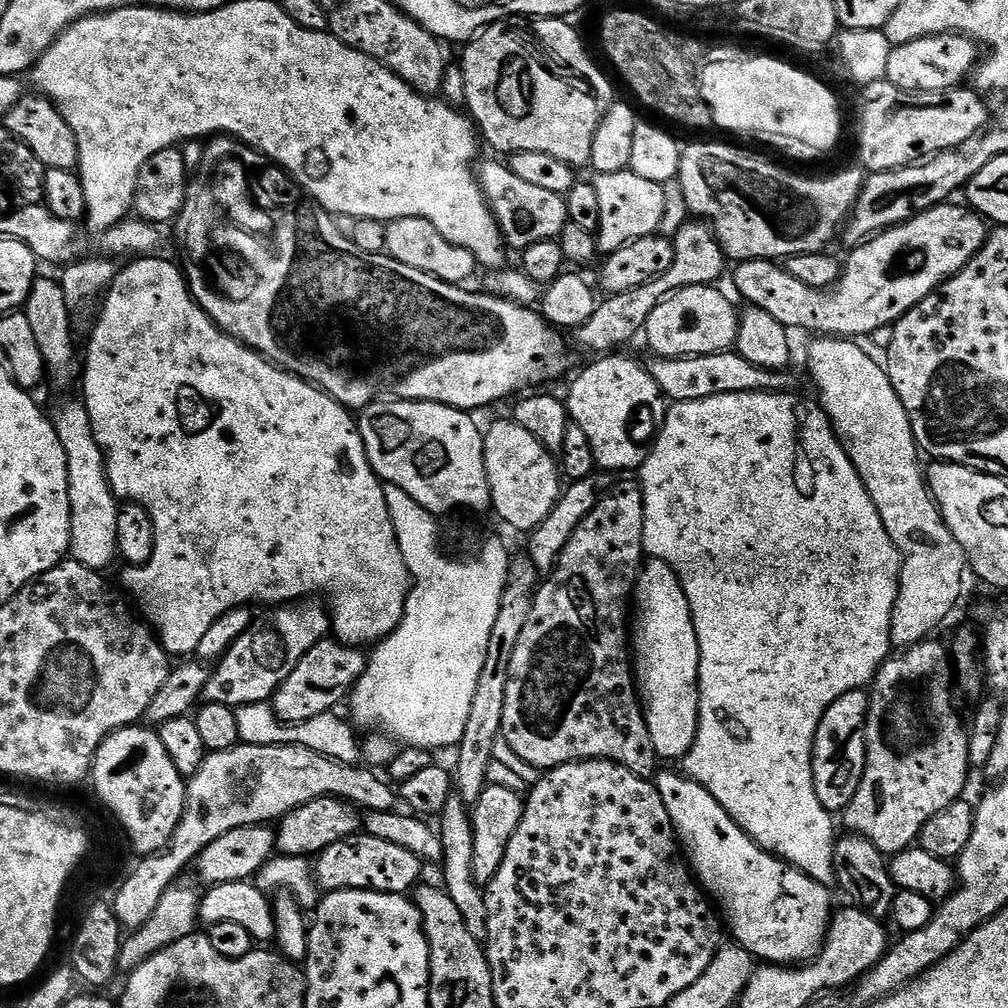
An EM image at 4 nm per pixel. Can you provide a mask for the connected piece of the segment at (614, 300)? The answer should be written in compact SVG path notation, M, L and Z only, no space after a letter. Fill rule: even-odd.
M707 223L684 224L682 230L678 230L678 234L672 240L672 249L674 262L670 262L670 270L666 270L666 274L637 288L605 295L597 303L594 314L590 314L590 322L575 329L574 336L586 351L596 352L595 354L612 354L623 349L620 348L623 344L630 343L635 338L636 332L638 336L638 330L644 329L650 314L654 314L654 306L658 306L666 297L683 288L703 284L715 285L716 279L724 272L725 254Z

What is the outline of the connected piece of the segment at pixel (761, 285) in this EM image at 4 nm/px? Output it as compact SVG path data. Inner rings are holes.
M945 202L936 208L926 210L922 214L918 214L914 218L910 218L905 224L900 224L897 228L888 228L884 232L880 232L877 236L870 240L864 241L859 248L851 249L848 264L843 265L838 283L831 290L822 288L812 288L806 282L798 282L798 278L794 278L794 274L790 274L787 267L781 266L774 260L742 260L735 265L736 273L733 274L732 280L736 283L736 292L742 299L753 308L761 308L766 310L766 314L771 314L773 318L778 318L778 322L782 322L784 327L789 330L795 328L805 328L808 332L816 332L821 337L835 336L837 338L861 338L860 336L868 336L871 332L876 332L879 328L887 329L889 326L895 325L897 320L901 320L914 306L918 306L918 302L922 302L922 298L926 298L940 284L946 283L954 274L958 274L965 268L968 263L974 258L974 254L978 254L978 250L982 247L985 240L988 239L990 231L989 225L986 223L983 216L979 212L973 212L971 207L963 206L959 208L956 202Z

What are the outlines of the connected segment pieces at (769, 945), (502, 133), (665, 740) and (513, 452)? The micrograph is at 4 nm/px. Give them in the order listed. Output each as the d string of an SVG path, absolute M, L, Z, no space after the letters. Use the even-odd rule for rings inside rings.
M657 771L654 783L662 802L666 802L666 814L670 814L670 822L691 871L701 889L711 897L715 907L722 913L727 931L728 928L732 931L731 939L760 962L799 966L813 959L824 946L824 935L828 932L834 911L832 900L828 897L829 889L800 869L785 864L780 857L772 855L765 848L758 847L740 829L738 822L734 822L734 818L722 810L710 790L689 780L679 771L676 772Z
M514 16L506 20L497 20L495 24L488 25L467 45L464 52L462 67L465 76L466 90L466 112L474 121L483 143L488 144L496 152L511 154L522 150L538 150L538 154L551 154L553 158L558 158L558 162L566 162L570 167L580 170L582 166L591 165L592 151L594 150L594 136L606 110L614 103L612 96L612 84L604 77L604 72L592 61L590 53L584 49L584 40L568 25L569 21L564 18L529 18L527 16Z
M645 559L640 571L636 574L634 615L630 620L630 655L634 661L634 675L640 698L640 706L644 710L644 717L646 718L646 730L650 730L650 742L654 742L656 755L661 761L683 761L684 755L694 746L694 738L698 734L698 718L700 717L700 647L698 646L698 634L694 630L694 618L690 610L690 602L686 598L683 586L680 585L680 579L676 577L676 571L669 564L661 560Z
M511 418L492 424L483 433L484 465L490 486L491 511L497 512L512 528L531 533L554 510L562 491L562 468L557 457Z

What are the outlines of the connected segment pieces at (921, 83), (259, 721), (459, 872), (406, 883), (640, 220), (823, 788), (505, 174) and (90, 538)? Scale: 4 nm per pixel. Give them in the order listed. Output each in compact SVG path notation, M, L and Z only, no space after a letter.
M949 34L947 36L920 36L914 42L895 45L890 54L890 62L886 62L886 79L894 86L907 92L945 92L965 83L970 73L981 59L982 52L975 40L970 36Z
M269 703L248 704L236 709L238 732L243 744L304 745L307 749L312 749L315 753L320 753L331 760L342 761L344 764L357 764L361 758L356 734L346 721L336 715L337 713L333 711L323 712L314 718L307 719L304 723L284 725L277 719Z
M453 794L440 811L438 817L438 831L442 842L444 859L444 881L442 887L450 894L454 906L462 913L462 922L466 922L466 930L474 934L474 938L484 942L488 939L486 926L486 906L484 905L485 889L476 883L474 878L474 826L469 809L462 803L459 796Z
M360 834L348 840L334 842L314 860L316 883L325 893L338 890L370 890L371 892L399 892L408 894L421 883L422 861L410 850L394 846L377 836Z
M631 170L601 172L594 183L598 190L598 211L602 213L600 231L596 233L596 247L601 253L616 252L630 242L659 233L662 216L666 214L662 184L650 182L650 178L638 178Z
M847 692L838 698L826 710L822 722L816 731L816 741L812 747L812 777L814 790L818 794L818 802L827 812L843 813L850 806L854 794L858 794L858 786L864 777L866 762L866 722L868 721L868 692Z
M488 160L478 168L480 189L488 200L488 207L496 216L496 225L504 235L505 245L509 249L523 250L534 246L534 242L555 240L569 224L567 199L554 190L545 190L518 178L508 168L507 163Z
M76 398L76 400L64 400L57 406L53 412L50 412L50 419L54 430L58 434L58 442L62 442L62 450L66 450L66 466L68 467L68 493L70 494L70 524L72 526L72 546L70 549L71 559L77 560L82 566L87 568L95 568L97 570L105 570L112 564L112 559L117 559L118 553L116 547L118 546L118 510L120 504L118 503L116 496L112 493L112 487L108 481L108 468L104 464L104 448L98 446L98 438L94 438L94 426L90 422L90 414L86 410L83 399Z

